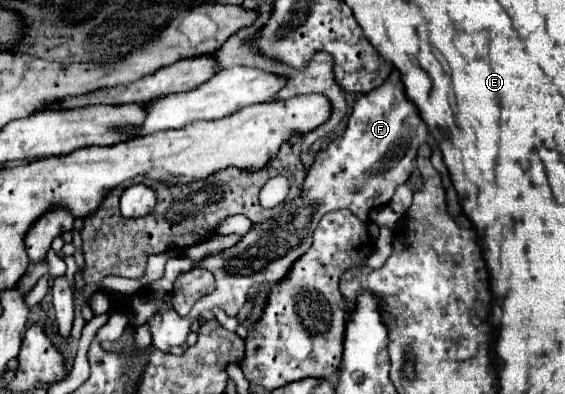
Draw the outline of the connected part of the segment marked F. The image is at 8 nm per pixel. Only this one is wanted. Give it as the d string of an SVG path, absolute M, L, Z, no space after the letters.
M393 68L393 72L379 88L363 94L355 102L345 134L331 142L325 150L317 152L315 162L307 172L305 186L297 198L285 202L285 206L271 218L263 220L261 224L255 224L233 248L205 256L199 264L193 264L189 260L189 268L199 266L213 272L215 290L205 294L197 302L193 312L189 312L187 316L179 316L173 308L161 304L155 316L147 320L147 326L153 334L153 346L169 352L171 346L185 344L191 320L201 318L201 312L211 310L213 306L223 308L229 316L237 316L243 302L247 300L247 290L253 284L275 284L289 274L293 262L309 250L313 242L313 232L323 214L347 208L361 222L369 222L369 212L373 208L387 206L393 198L395 188L409 180L413 172L413 162L417 158L417 148L425 142L433 146L433 166L443 174L447 190L447 210L453 218L461 216L463 210L457 200L457 192L451 184L447 166L441 158L437 140L429 132L427 124L421 120L417 106L407 98L401 74Z

